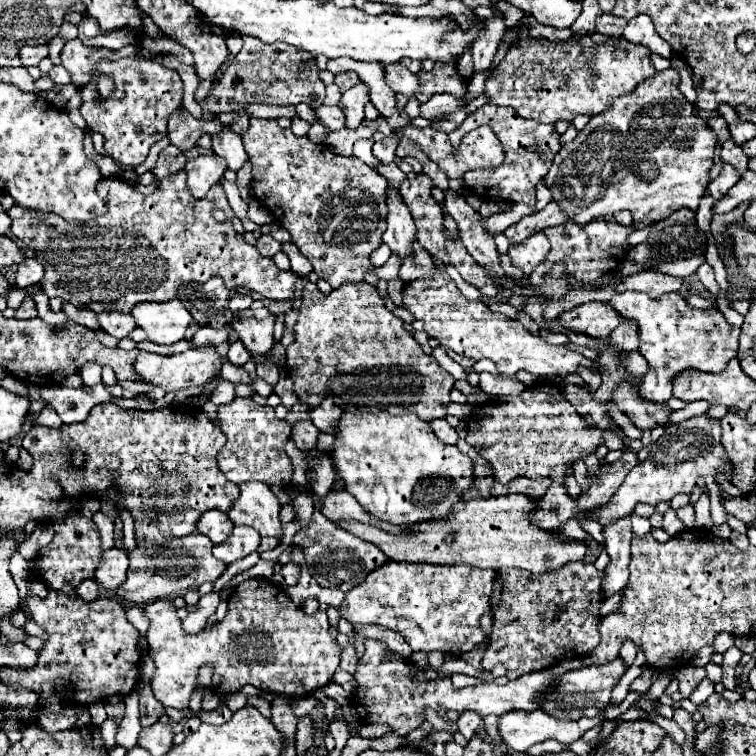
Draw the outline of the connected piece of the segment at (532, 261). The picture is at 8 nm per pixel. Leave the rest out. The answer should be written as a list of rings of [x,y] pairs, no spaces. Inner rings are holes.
[[[539,232],[539,234],[533,234],[527,242],[519,244],[519,246],[511,246],[511,248],[509,248],[509,256],[511,256],[513,266],[521,268],[521,270],[523,270],[523,276],[529,278],[531,272],[533,272],[541,262],[545,262],[547,250],[551,250],[549,240],[545,238],[545,234]]]

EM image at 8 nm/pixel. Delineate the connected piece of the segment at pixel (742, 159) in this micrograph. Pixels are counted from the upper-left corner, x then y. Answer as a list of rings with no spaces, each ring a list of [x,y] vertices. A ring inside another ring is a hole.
[[[731,138],[723,144],[721,160],[727,162],[727,164],[733,164],[739,174],[743,174],[748,169],[748,157],[744,154],[742,148],[735,144]]]

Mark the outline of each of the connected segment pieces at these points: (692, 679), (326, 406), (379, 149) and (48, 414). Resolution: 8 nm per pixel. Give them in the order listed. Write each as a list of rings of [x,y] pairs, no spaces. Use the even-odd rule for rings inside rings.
[[[683,666],[681,670],[677,670],[675,678],[679,680],[679,692],[683,698],[689,698],[691,692],[695,690],[695,686],[705,678],[705,668],[697,668],[697,666]]]
[[[331,400],[321,402],[315,410],[311,410],[311,422],[317,426],[319,432],[329,432],[335,434],[333,424],[339,420],[343,410],[339,410],[339,406],[335,406]]]
[[[397,134],[389,136],[389,138],[383,138],[381,142],[375,142],[373,144],[373,156],[381,162],[393,162],[395,160],[395,148],[399,144],[399,138]]]
[[[45,406],[45,408],[41,410],[37,422],[43,424],[43,426],[49,426],[49,428],[61,428],[61,424],[63,424],[61,418],[59,418],[59,414],[55,414],[55,410],[53,410],[51,406]]]

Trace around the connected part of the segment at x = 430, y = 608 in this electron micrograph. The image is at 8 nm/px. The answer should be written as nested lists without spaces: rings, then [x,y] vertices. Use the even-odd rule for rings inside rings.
[[[387,562],[345,594],[339,614],[351,624],[381,624],[399,632],[413,652],[441,650],[451,656],[471,652],[485,640],[479,626],[481,614],[489,612],[489,596],[495,572],[473,566],[433,566]]]

